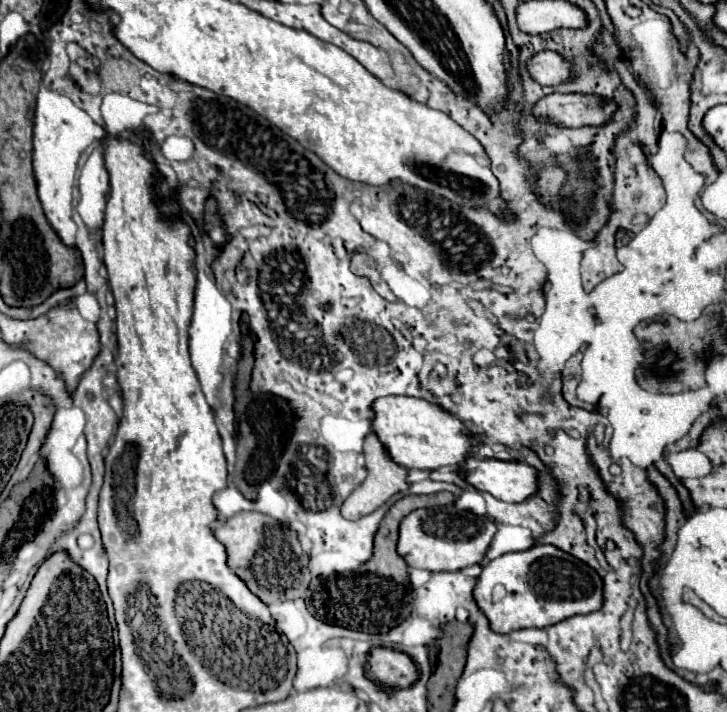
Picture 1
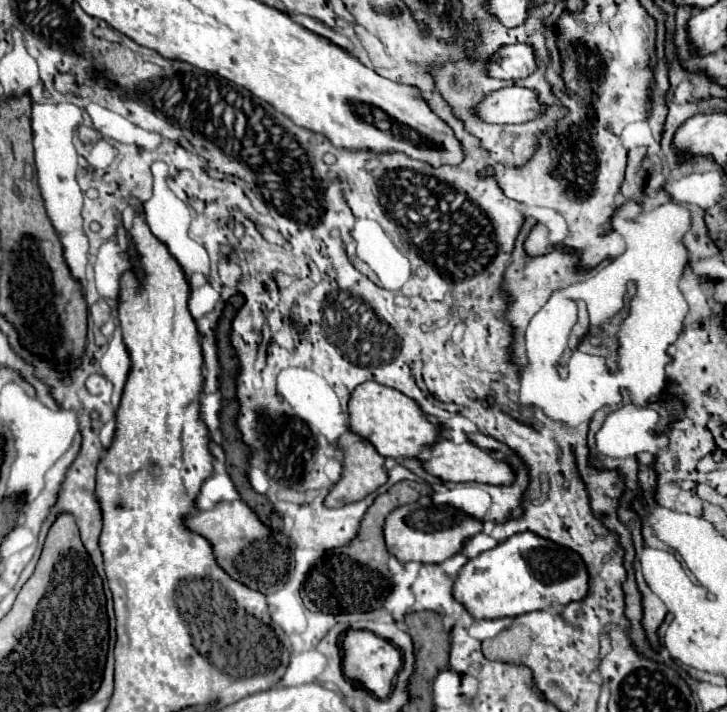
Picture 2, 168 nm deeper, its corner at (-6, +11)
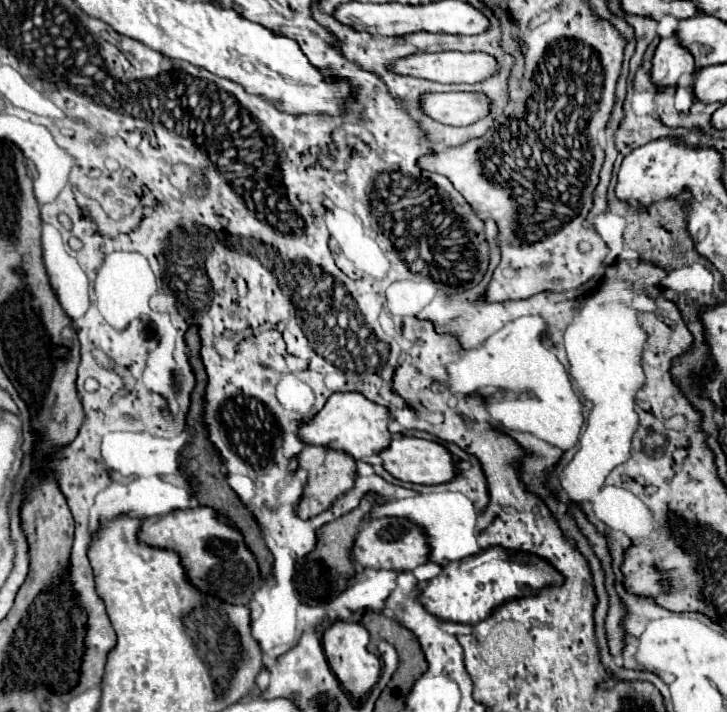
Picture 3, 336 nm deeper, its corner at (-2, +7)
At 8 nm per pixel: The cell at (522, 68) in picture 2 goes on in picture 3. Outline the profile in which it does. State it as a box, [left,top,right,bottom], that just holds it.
[390,51,498,83]

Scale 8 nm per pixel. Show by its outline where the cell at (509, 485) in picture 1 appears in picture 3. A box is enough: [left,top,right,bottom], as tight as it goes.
[380,435,454,485]

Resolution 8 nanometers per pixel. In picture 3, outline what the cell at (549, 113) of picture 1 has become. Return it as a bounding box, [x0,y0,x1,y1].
[420,93,490,125]

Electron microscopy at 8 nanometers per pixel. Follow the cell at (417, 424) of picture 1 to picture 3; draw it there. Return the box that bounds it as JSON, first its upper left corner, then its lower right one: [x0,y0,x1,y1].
[298,393,392,459]

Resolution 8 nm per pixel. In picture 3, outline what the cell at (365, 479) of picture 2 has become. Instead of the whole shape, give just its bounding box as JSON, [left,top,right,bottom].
[296,447,356,519]

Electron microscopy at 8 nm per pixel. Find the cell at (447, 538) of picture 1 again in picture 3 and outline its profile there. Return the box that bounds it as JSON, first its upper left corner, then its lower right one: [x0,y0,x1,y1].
[352,517,426,571]

